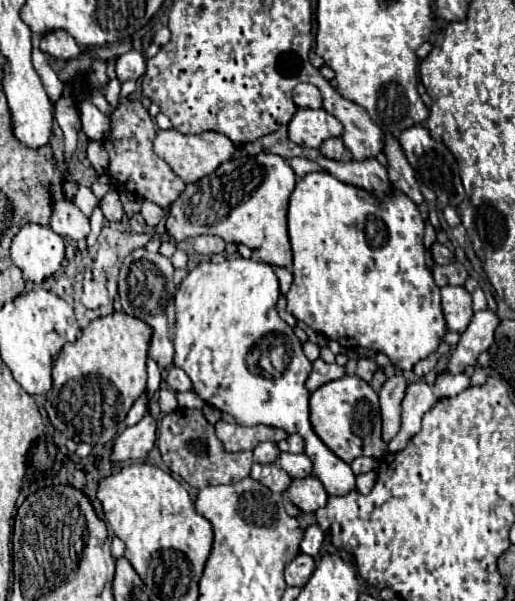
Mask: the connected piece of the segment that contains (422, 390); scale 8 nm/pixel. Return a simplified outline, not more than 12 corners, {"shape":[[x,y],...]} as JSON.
{"shape":[[423,380],[407,386],[399,434],[389,452],[399,452],[421,430],[421,418],[437,398]]}

